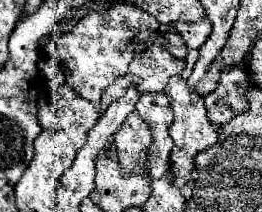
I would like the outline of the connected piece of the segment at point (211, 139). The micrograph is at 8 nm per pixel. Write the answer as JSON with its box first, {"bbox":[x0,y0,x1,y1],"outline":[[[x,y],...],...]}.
{"bbox":[164,77,218,187],"outline":[[[172,77],[168,81],[168,85],[164,87],[164,93],[174,111],[174,121],[170,125],[170,137],[174,139],[170,167],[172,167],[172,171],[176,171],[176,179],[174,179],[176,187],[184,187],[188,183],[190,171],[194,171],[194,167],[196,167],[196,155],[200,155],[202,151],[208,151],[210,147],[216,145],[218,127],[212,127],[212,123],[208,123],[208,117],[204,111],[204,99],[200,95],[196,95],[196,91],[186,83],[186,79]]]}

